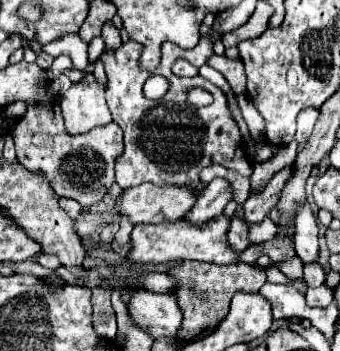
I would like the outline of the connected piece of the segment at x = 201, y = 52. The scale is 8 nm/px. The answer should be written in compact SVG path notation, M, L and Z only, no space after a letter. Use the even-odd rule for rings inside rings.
M206 36L198 42L196 48L183 50L172 42L164 42L161 47L161 62L156 74L164 76L170 84L168 92L160 100L148 100L142 92L144 82L148 80L150 72L138 68L138 58L142 46L134 40L124 42L118 50L104 50L100 60L104 64L108 84L106 84L106 102L112 112L112 120L124 132L124 152L116 158L116 184L120 188L138 186L144 182L152 182L158 186L198 186L198 194L204 190L198 174L202 168L210 164L222 164L230 170L238 170L242 176L252 174L252 162L246 156L246 144L234 120L230 118L226 94L212 86L202 76L194 78L180 78L172 74L173 63L183 58L196 67L206 64L206 60L214 54L212 52L212 36ZM190 88L204 88L210 90L214 102L210 106L198 108L188 106L186 94Z

